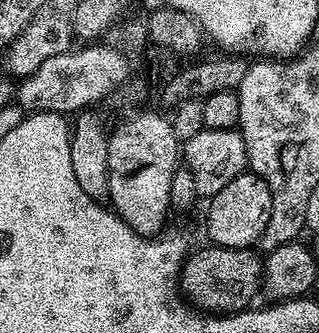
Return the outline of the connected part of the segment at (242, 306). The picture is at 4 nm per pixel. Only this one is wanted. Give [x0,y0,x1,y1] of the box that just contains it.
[178,246,264,314]

